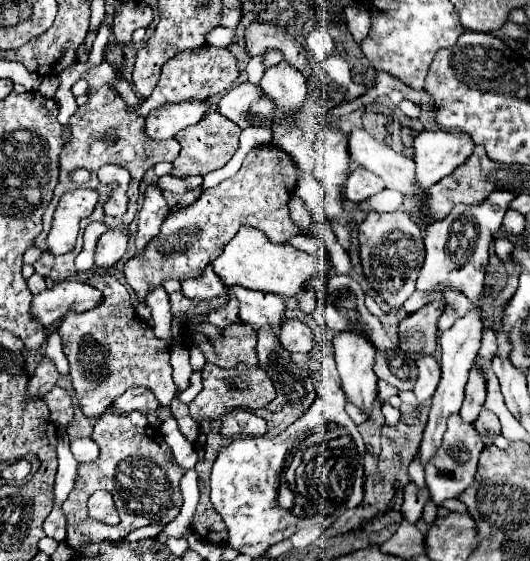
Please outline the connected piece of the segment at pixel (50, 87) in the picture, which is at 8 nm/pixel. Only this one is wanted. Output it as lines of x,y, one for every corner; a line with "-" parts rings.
55,75
45,76
39,87
39,93
45,95
45,97
51,99
54,98
54,95
59,87
59,79

